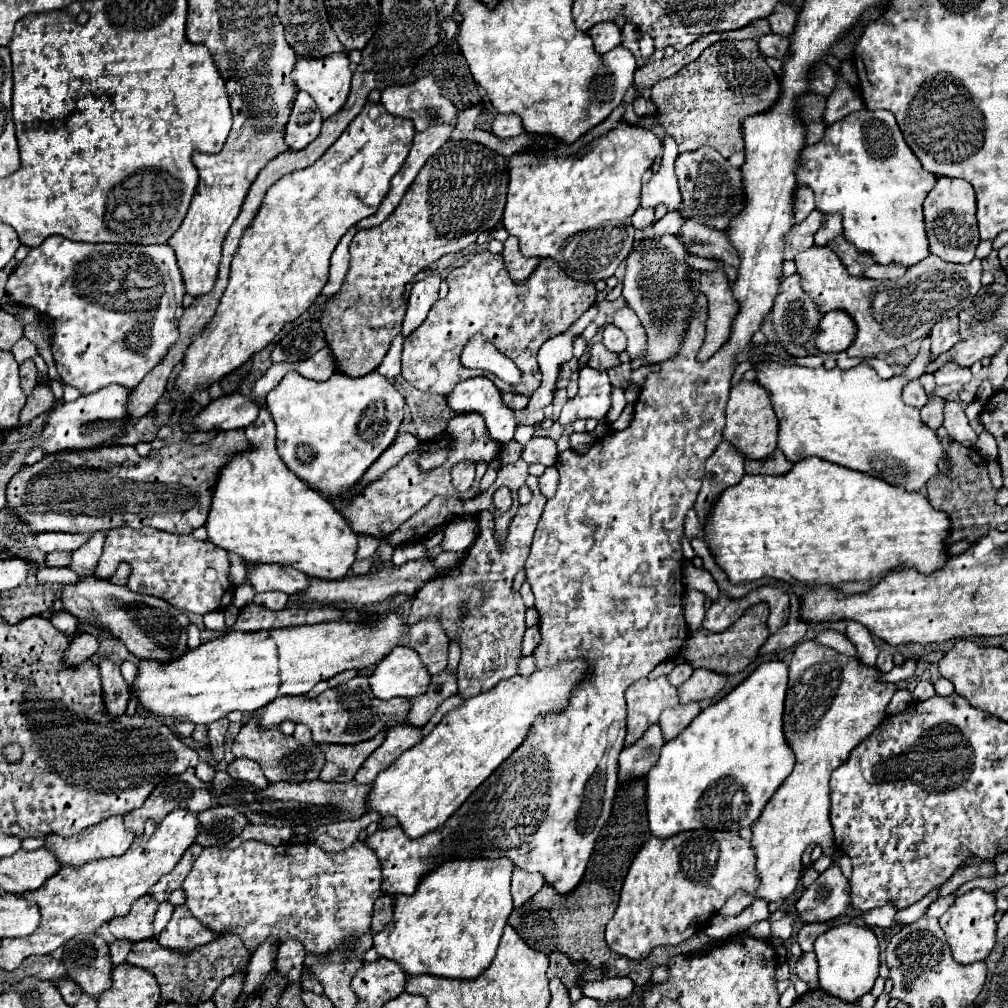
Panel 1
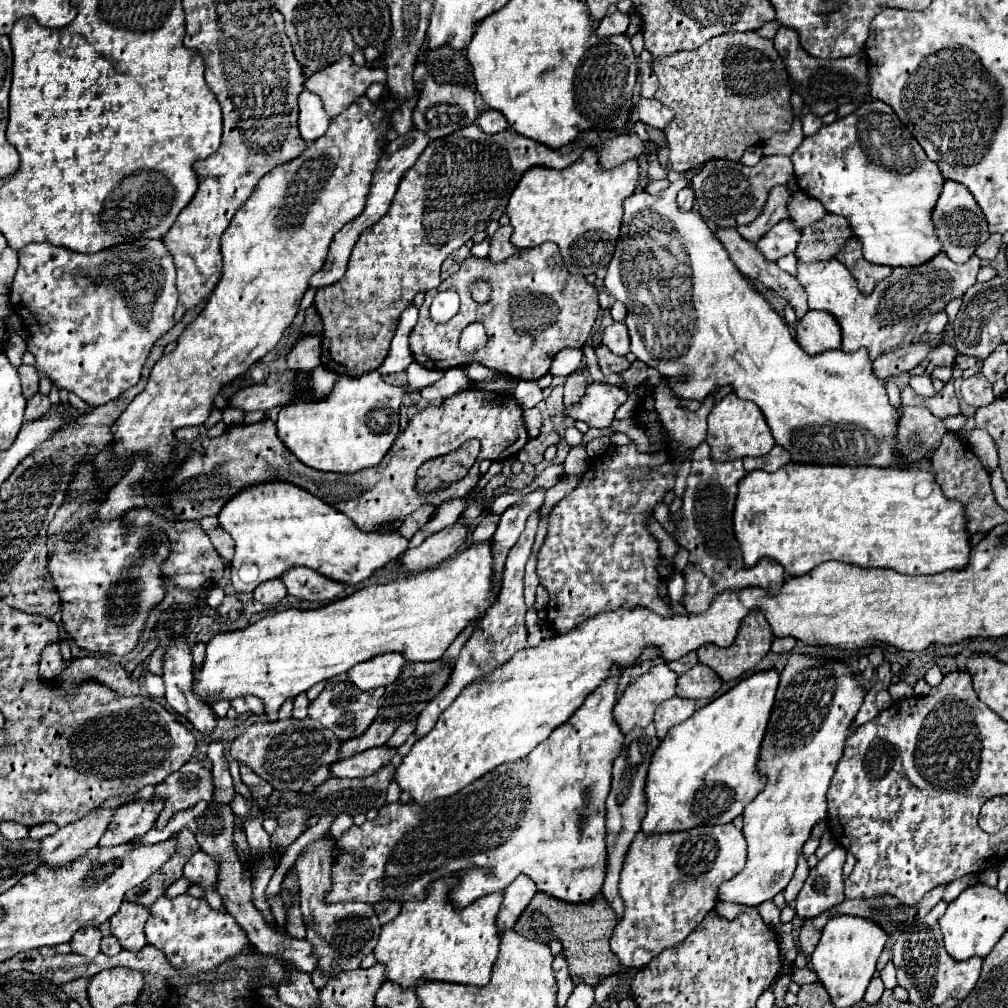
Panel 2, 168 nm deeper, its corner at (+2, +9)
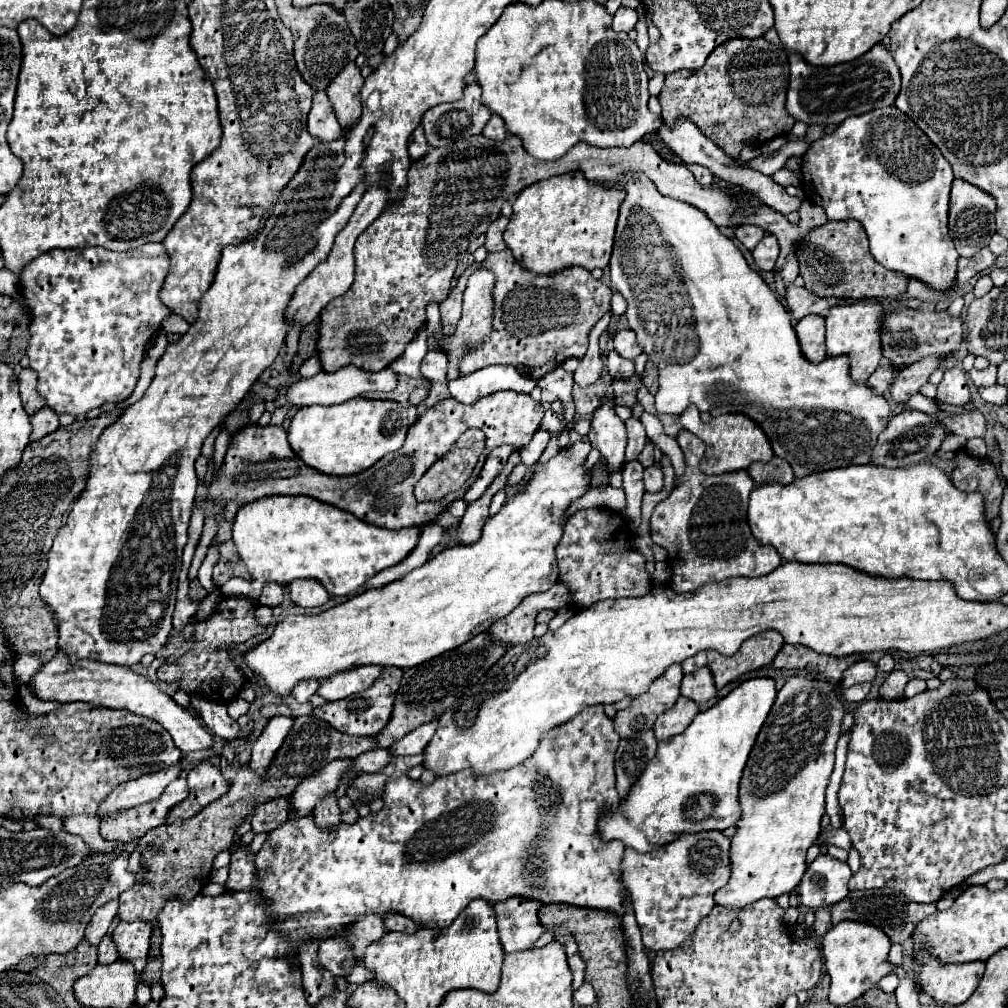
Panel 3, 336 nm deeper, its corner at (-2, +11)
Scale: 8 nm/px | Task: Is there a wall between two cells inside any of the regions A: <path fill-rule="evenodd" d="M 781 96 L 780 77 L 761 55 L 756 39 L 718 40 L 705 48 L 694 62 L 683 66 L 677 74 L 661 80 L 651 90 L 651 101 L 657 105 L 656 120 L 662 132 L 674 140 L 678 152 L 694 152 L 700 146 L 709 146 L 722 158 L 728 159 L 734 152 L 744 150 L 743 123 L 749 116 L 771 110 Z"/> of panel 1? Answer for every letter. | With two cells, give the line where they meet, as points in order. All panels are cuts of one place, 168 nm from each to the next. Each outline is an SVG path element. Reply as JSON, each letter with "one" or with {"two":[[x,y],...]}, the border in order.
{"A":"one"}

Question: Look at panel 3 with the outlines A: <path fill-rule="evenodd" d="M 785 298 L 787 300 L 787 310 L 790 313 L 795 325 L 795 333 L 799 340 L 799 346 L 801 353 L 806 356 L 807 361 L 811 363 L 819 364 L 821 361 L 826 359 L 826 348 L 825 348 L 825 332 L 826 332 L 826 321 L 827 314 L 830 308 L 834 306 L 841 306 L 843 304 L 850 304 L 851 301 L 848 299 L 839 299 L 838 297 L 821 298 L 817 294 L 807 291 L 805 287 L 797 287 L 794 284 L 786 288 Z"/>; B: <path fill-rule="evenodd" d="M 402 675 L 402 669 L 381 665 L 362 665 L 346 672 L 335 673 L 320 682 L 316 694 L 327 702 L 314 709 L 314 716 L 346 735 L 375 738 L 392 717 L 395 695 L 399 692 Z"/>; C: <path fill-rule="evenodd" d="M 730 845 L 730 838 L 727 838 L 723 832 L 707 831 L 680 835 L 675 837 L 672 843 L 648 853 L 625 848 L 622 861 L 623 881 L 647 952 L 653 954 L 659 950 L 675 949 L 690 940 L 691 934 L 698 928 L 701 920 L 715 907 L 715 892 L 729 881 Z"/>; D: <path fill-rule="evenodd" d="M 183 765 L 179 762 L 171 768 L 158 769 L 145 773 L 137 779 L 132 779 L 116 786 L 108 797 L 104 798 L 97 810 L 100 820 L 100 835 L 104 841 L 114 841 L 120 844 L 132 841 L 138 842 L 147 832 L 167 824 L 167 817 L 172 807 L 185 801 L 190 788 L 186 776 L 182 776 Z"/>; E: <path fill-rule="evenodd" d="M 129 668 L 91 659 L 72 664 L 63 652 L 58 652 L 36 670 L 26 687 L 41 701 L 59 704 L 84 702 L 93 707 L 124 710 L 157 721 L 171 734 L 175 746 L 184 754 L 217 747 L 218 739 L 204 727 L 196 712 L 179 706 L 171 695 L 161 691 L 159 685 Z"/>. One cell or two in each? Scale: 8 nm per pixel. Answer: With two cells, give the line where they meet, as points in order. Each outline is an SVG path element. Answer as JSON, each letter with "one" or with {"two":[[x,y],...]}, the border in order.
{"A":{"two":[[824,318],[812,313],[803,316],[795,322]]},"B":{"two":[[383,666],[381,672],[366,689],[353,693],[341,700],[330,700],[327,702]]},"C":"one","D":{"two":[[181,776],[175,778],[158,797],[112,814],[104,814],[101,817]]},"E":"one"}

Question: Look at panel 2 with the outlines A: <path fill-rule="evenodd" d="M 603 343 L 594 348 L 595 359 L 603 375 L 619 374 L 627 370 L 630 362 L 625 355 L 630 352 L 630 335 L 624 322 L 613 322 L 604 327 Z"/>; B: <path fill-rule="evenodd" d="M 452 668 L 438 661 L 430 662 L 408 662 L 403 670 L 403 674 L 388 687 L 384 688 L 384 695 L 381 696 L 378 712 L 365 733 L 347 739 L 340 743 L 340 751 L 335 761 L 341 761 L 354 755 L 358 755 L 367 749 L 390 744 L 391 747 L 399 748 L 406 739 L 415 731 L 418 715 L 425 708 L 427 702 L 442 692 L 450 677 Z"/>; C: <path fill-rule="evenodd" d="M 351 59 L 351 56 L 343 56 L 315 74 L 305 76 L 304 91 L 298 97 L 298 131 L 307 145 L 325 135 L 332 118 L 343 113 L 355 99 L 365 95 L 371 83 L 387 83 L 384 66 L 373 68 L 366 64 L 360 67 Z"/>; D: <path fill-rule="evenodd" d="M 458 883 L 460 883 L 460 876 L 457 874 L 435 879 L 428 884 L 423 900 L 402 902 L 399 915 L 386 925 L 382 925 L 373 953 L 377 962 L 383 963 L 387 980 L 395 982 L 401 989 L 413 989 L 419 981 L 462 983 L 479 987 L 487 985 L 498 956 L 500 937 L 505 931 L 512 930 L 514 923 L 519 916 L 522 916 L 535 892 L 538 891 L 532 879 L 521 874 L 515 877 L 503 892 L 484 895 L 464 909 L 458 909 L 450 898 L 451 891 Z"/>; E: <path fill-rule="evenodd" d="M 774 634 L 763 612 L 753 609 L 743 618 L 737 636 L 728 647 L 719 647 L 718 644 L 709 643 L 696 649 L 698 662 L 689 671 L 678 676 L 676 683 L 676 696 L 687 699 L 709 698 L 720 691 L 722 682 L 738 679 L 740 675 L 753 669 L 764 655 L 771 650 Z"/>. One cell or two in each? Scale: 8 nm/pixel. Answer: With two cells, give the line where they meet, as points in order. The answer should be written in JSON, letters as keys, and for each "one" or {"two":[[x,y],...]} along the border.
{"A":{"two":[[601,344],[616,354],[624,356]]},"B":{"two":[[417,716],[415,715],[408,721],[401,722],[386,741],[387,743]]},"C":{"two":[[304,90],[310,90],[320,99],[324,111],[331,118]]},"D":{"two":[[502,892],[502,899],[498,912],[495,915],[495,924],[501,934]]},"E":{"two":[[698,662],[703,662],[709,666],[722,681]]}}

